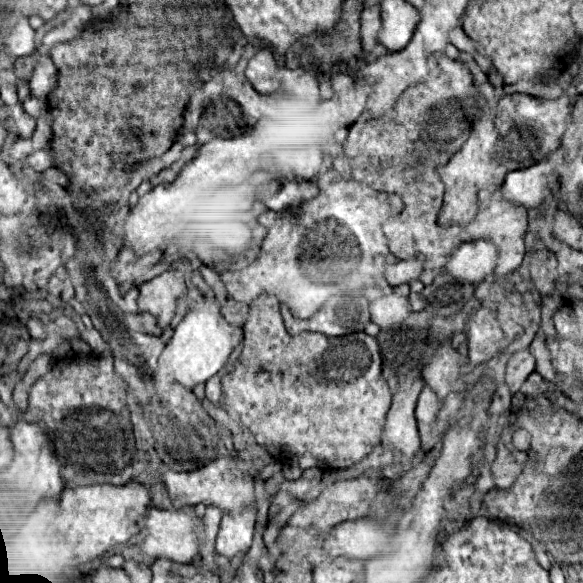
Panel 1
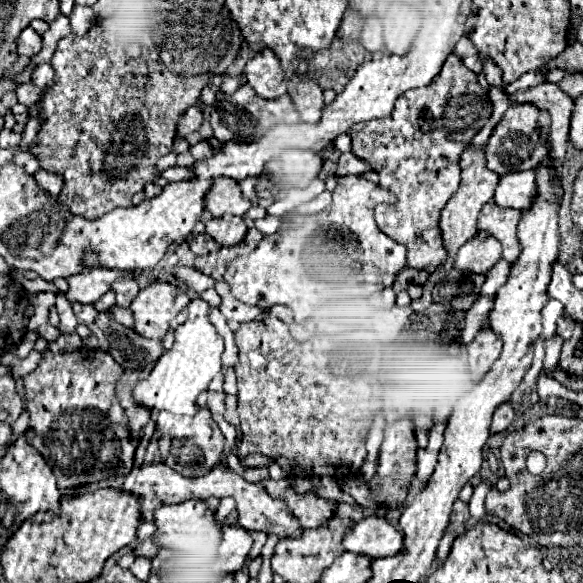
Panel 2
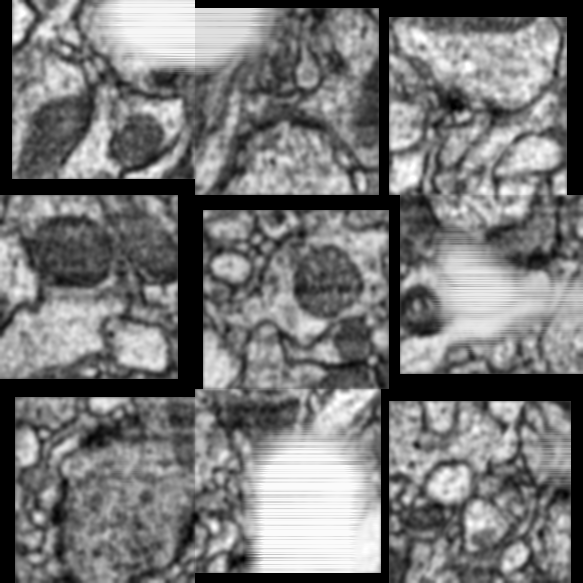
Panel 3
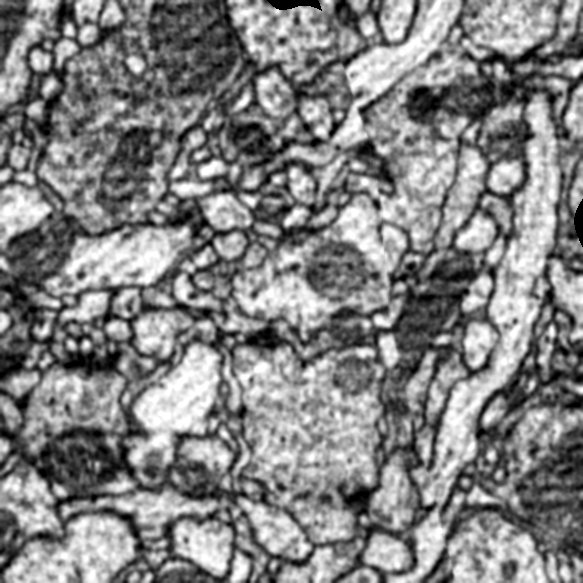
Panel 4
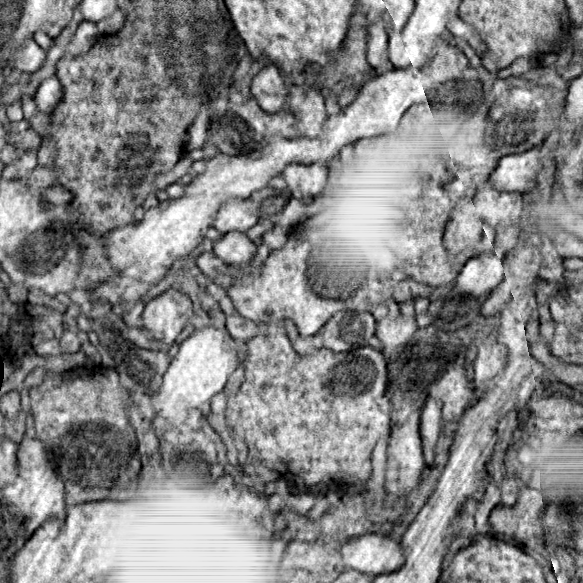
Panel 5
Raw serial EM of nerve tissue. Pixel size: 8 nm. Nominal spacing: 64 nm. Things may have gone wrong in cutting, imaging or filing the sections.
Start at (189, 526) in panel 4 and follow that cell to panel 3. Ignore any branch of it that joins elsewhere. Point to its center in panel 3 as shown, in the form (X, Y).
(141, 348)

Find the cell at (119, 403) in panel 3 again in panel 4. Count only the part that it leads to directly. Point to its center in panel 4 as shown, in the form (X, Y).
(87, 8)

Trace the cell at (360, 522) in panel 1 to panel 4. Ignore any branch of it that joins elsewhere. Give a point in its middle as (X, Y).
(385, 552)

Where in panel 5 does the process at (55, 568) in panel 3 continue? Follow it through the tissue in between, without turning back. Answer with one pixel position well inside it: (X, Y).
(40, 178)

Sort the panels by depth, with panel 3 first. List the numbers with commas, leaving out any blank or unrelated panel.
3, 1, 5, 2, 4

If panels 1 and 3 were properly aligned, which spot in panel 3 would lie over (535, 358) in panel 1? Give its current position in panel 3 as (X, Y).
(530, 549)

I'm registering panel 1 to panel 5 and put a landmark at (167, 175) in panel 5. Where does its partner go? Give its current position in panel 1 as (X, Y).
(162, 159)

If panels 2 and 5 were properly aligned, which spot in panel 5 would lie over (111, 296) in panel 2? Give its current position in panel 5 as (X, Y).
(116, 312)

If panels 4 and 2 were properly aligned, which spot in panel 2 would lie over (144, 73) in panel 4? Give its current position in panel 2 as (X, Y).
(139, 57)

